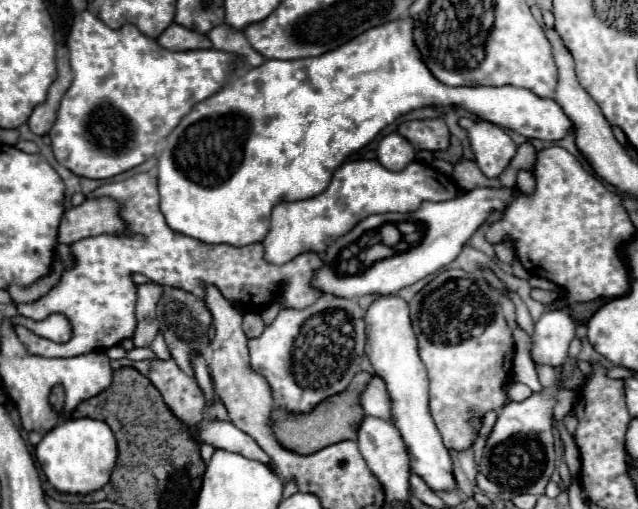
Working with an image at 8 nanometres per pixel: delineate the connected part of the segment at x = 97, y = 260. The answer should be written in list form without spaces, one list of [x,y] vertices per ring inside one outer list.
[[[140,173],[134,175],[130,179],[118,181],[118,183],[106,183],[98,189],[94,189],[90,195],[86,197],[110,197],[120,205],[120,219],[126,225],[128,233],[104,233],[104,235],[96,235],[96,237],[86,237],[80,239],[76,243],[70,245],[70,255],[74,259],[74,263],[70,267],[64,269],[60,281],[40,299],[32,301],[32,303],[16,303],[18,313],[30,319],[44,319],[50,313],[64,313],[72,327],[72,339],[68,343],[54,343],[48,339],[22,339],[24,347],[32,353],[32,355],[42,355],[42,357],[74,357],[74,355],[84,355],[90,353],[94,349],[108,349],[114,345],[120,345],[124,339],[132,339],[134,335],[134,303],[138,299],[138,287],[132,281],[134,273],[142,273],[148,279],[152,279],[158,285],[166,285],[166,287],[178,287],[182,291],[194,291],[196,287],[206,289],[208,285],[214,285],[230,303],[240,305],[246,313],[262,313],[264,309],[268,309],[270,303],[280,303],[280,309],[306,309],[310,305],[314,305],[324,293],[318,291],[312,285],[314,275],[318,273],[318,267],[322,267],[322,259],[316,253],[302,253],[296,259],[284,263],[284,265],[272,265],[266,263],[264,259],[264,247],[262,243],[252,243],[246,247],[232,247],[232,245],[206,245],[202,241],[196,241],[192,237],[180,235],[176,231],[172,231],[166,221],[164,215],[160,213],[158,207],[158,185],[156,185],[156,175],[154,173]]]

